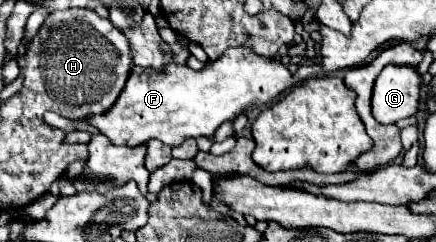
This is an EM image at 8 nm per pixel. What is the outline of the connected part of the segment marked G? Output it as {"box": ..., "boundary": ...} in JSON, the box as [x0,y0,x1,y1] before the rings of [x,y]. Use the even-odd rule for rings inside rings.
{"box":[372,65,420,125],"boundary":[[[388,65],[382,69],[372,91],[372,115],[378,123],[390,125],[406,119],[418,109],[420,75],[414,67]]]}

